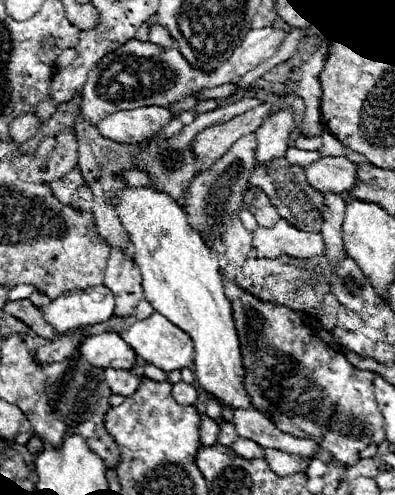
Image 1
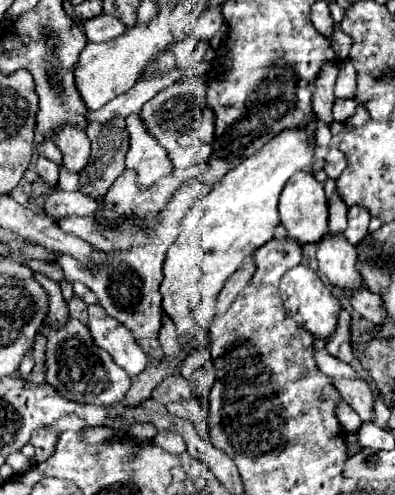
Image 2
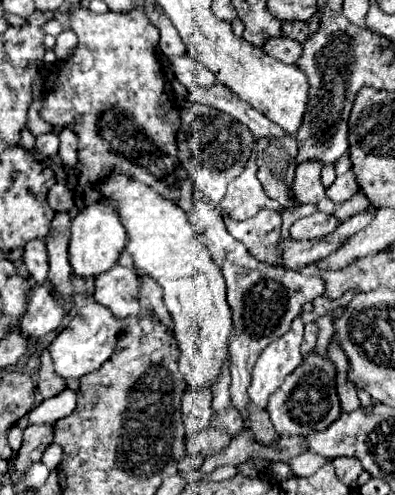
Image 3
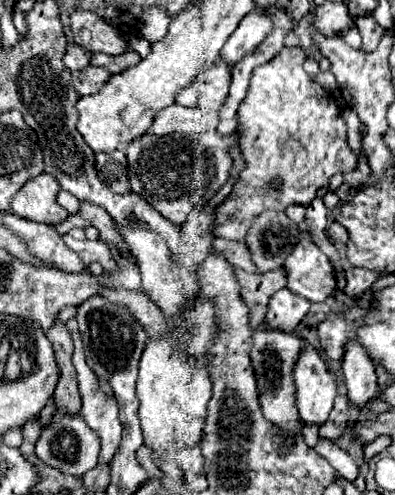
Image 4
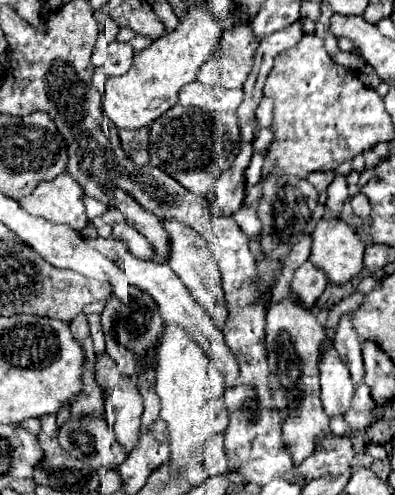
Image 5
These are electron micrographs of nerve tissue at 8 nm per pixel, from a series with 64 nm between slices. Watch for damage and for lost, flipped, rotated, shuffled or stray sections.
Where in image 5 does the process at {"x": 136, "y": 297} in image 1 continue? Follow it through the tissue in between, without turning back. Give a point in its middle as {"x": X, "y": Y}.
{"x": 309, "y": 283}

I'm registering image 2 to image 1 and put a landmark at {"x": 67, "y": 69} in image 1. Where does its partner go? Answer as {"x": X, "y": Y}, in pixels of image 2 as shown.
{"x": 101, "y": 423}

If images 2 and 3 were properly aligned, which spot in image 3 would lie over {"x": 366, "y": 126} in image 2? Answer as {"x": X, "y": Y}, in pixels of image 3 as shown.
{"x": 25, "y": 160}

